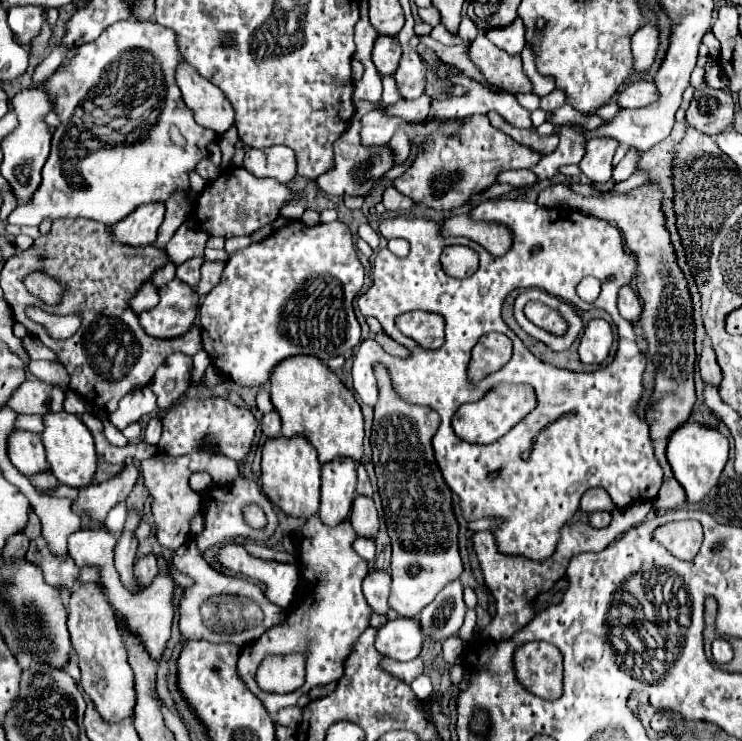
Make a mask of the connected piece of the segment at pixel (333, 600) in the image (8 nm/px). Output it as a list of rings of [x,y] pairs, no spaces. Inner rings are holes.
[[[313,516],[305,522],[305,526],[297,532],[299,544],[299,568],[301,568],[301,592],[303,600],[293,602],[293,610],[289,614],[289,622],[283,626],[275,626],[265,636],[245,646],[237,662],[239,676],[243,676],[245,686],[261,700],[271,718],[275,718],[279,708],[295,706],[297,698],[309,692],[313,686],[337,682],[341,678],[345,654],[349,654],[353,642],[359,634],[369,628],[371,610],[365,606],[365,598],[361,592],[361,582],[367,574],[367,562],[355,554],[351,548],[353,540],[351,522],[343,522],[337,530],[329,530],[321,526],[319,516]],[[307,598],[307,600],[305,600]],[[305,652],[305,684],[291,694],[265,694],[255,682],[255,670],[267,654],[291,654]]]

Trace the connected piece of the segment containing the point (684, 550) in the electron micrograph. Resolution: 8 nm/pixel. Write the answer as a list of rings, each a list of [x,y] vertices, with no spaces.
[[[681,520],[681,522],[669,522],[665,526],[659,526],[655,530],[655,538],[673,556],[681,560],[691,560],[701,546],[703,530],[697,520]]]

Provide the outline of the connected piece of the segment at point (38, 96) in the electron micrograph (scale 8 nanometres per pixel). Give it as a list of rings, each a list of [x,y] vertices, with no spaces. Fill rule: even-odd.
[[[45,80],[27,86],[23,90],[19,90],[13,100],[11,100],[15,114],[17,114],[17,128],[7,134],[1,140],[1,150],[3,150],[3,162],[1,162],[1,174],[3,178],[11,184],[13,194],[17,196],[19,202],[27,202],[33,196],[33,190],[37,190],[37,186],[41,184],[41,168],[49,156],[49,148],[51,148],[51,132],[45,124],[45,116],[53,110],[53,102],[49,98],[49,92],[45,88]]]

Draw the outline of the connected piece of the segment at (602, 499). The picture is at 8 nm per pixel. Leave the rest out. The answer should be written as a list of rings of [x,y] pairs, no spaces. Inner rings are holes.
[[[603,488],[587,490],[580,500],[580,510],[584,512],[597,512],[597,510],[613,510],[613,502]]]

